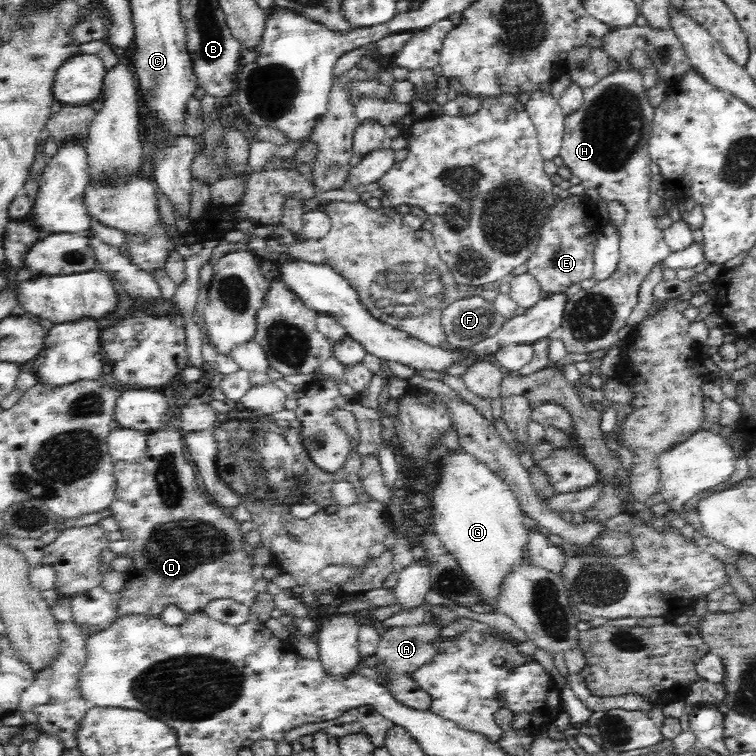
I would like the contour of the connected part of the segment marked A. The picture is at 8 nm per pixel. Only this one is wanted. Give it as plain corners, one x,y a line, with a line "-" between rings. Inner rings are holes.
420,625
417,627
392,627
381,636
374,665
366,664
362,672
370,681
384,687
390,688
393,682
400,677
411,675
427,661
430,661
437,651
430,640
438,638
442,634
442,628

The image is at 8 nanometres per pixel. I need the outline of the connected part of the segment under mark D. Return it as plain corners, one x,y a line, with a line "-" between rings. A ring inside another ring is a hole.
172,404
172,406
168,406
166,420
164,420
158,428
154,428
154,430
146,430
146,432
144,432
144,435
146,435
146,450
144,450
144,454
142,454
138,460
134,460
134,462
130,463
113,463
115,494
114,502
112,502
111,506
108,506
108,509
110,510
110,513
112,513
110,514
110,517
114,518
114,520
118,522
118,530
122,533
122,540
126,540
126,542
128,542
128,550
126,554
130,557
130,560
132,560
134,569
132,570
132,574
129,574
128,584
120,592
120,600
118,602
118,608
116,608
114,618
112,618
112,620
108,620
108,622
104,622
104,624
86,624
86,626
78,626
85,638
93,637
94,635
107,631
118,619
121,619
122,617
130,615
160,617
164,612
164,609
168,608
170,605
180,608
184,614
188,614
188,617
192,617
198,613
202,613
208,603
219,599
231,599
249,607
251,607
256,601
257,593
254,591
256,581
252,577
252,570
254,568
254,564
252,564
253,556
247,545
247,541
245,540
245,533
240,530
240,524
234,518
230,518
224,510
216,508
214,503
210,502
210,500
206,498
206,495
202,493
202,489
198,486
197,474
194,472
194,467
192,464
189,464
189,461
186,460
186,456
184,455
183,438
185,432
183,430
183,425
181,424
180,406
182,406
182,404

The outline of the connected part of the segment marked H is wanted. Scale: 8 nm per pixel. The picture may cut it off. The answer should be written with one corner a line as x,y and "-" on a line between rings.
618,71
608,78
600,80
598,84
584,89
582,105
566,115
561,151
559,156
564,166
572,171
573,179
579,181
586,189
594,188
600,193
602,200
619,200
627,208
625,223
621,226
621,241
619,244
619,263
616,270
606,280
597,281
595,286
580,289
576,294
566,298
562,325
557,336
565,344
567,352
590,353
595,350
610,350
620,348
624,350
626,340
618,338
618,330
626,326
634,306
638,304
638,290
642,282
648,278
650,270
662,262
671,252
663,239
663,230
656,227
656,221
650,217
653,205
651,191
651,158
648,144
653,129
653,115
655,108
649,104
647,97
648,81
639,72

